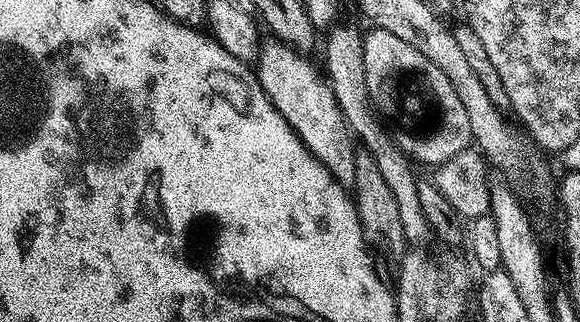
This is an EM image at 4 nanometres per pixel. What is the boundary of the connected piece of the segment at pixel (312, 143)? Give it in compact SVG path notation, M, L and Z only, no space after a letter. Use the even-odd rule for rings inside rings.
M277 38L265 39L260 45L260 55L254 61L254 71L270 102L286 118L286 122L298 134L298 138L334 174L334 178L345 186L354 182L354 137L348 130L348 123L338 106L328 77L319 67L307 60L301 49Z

